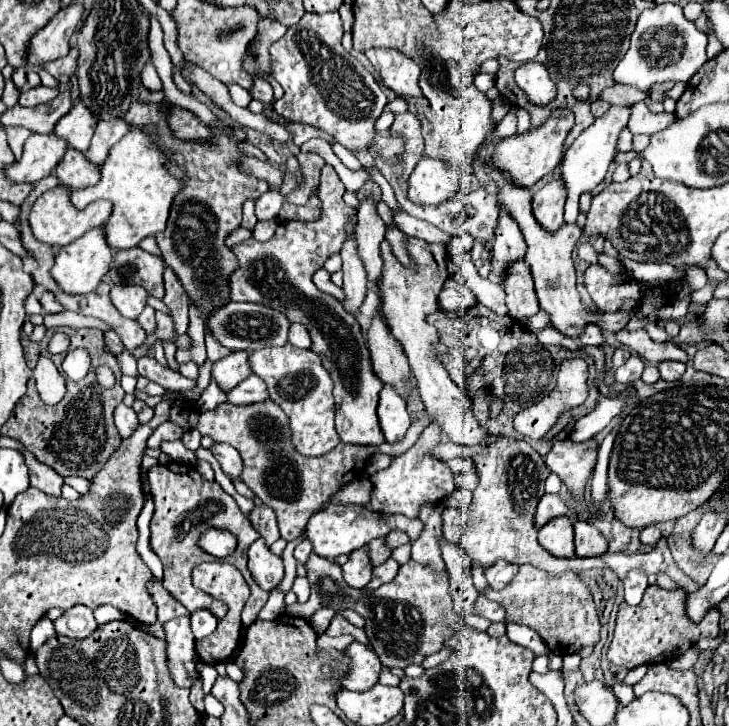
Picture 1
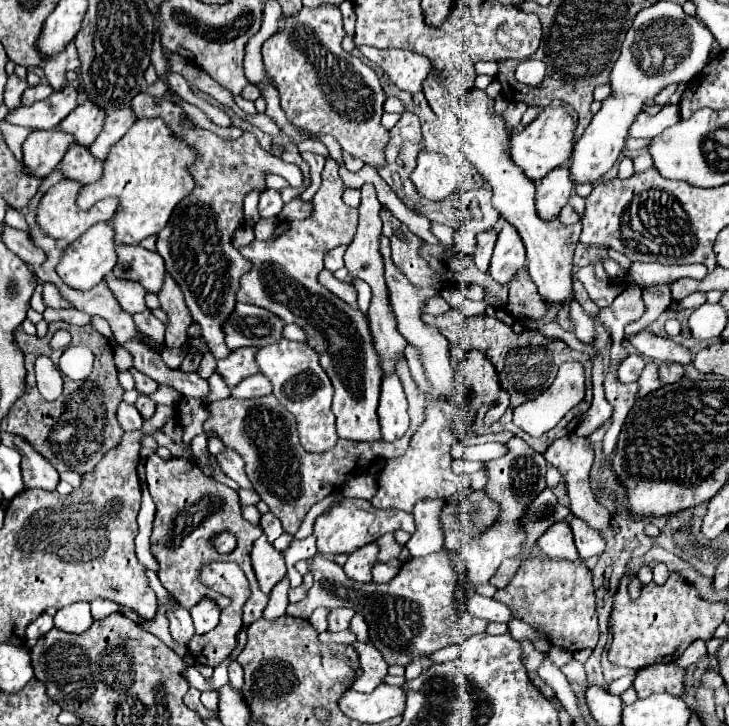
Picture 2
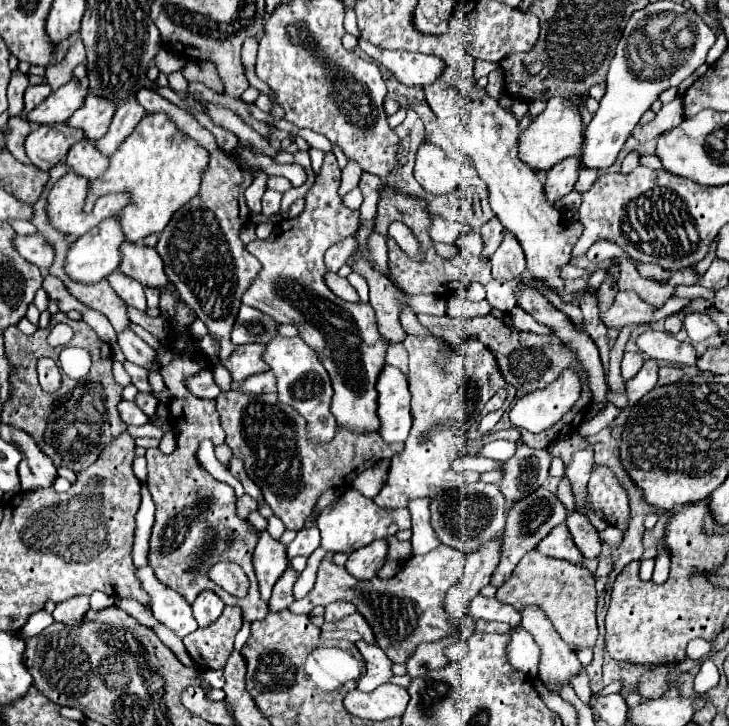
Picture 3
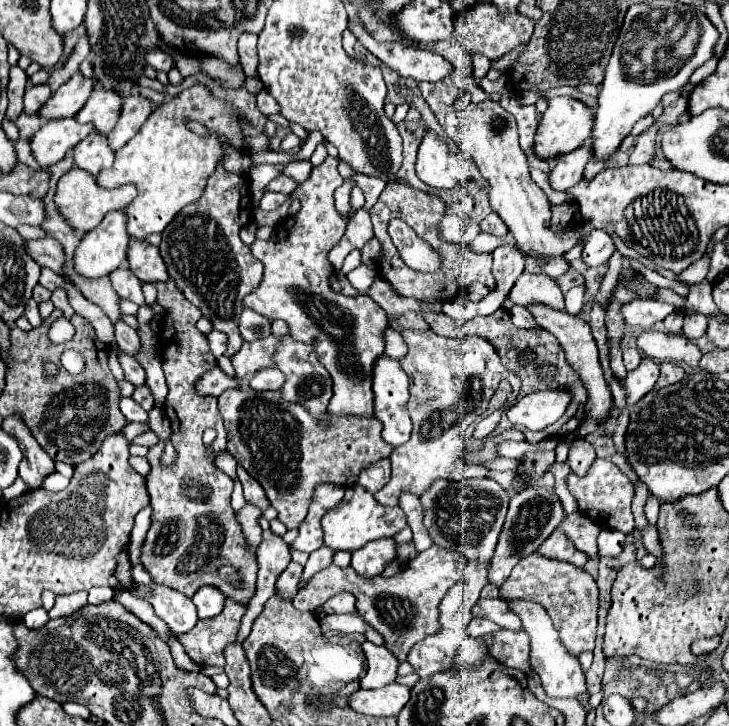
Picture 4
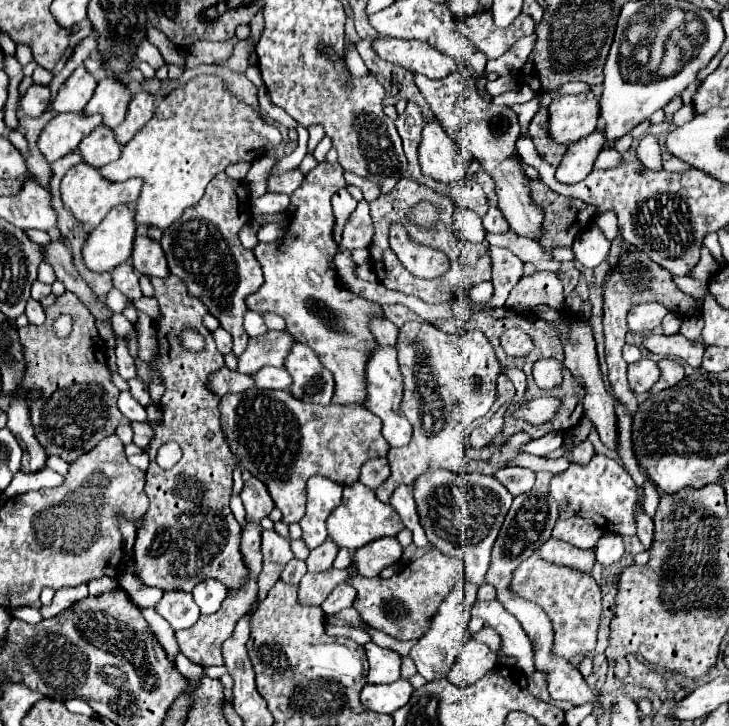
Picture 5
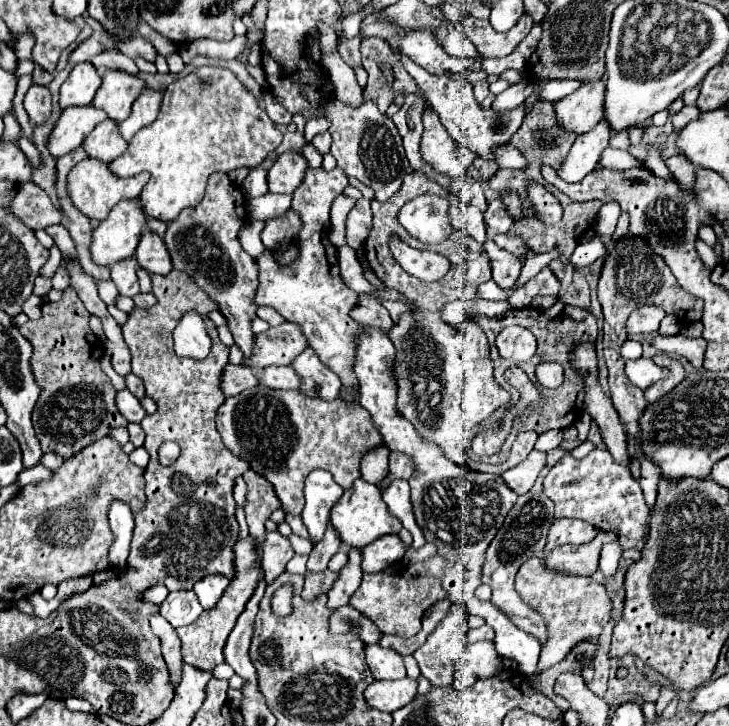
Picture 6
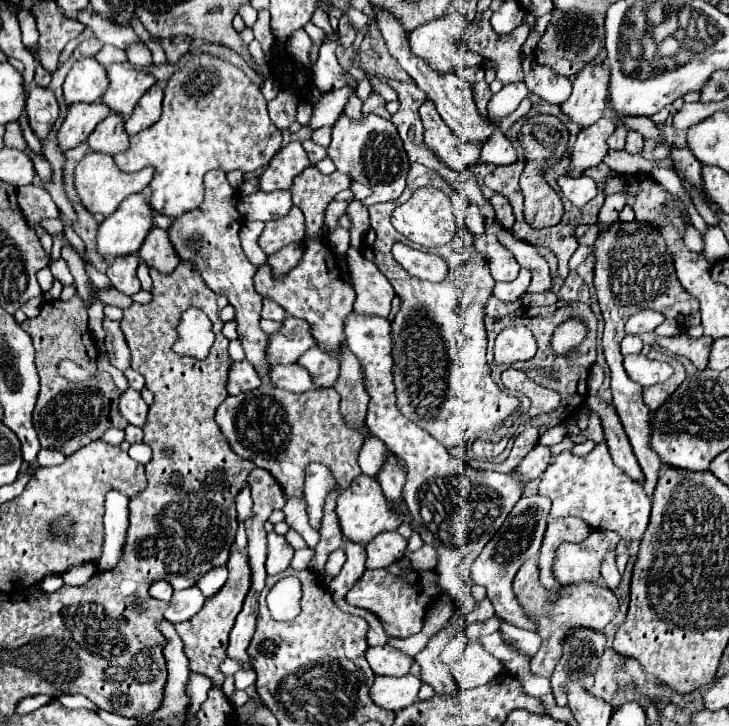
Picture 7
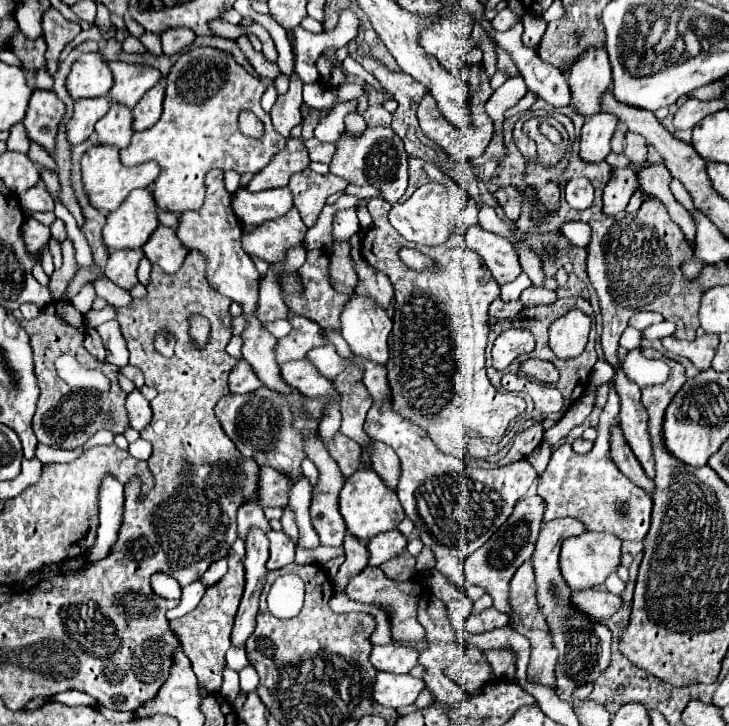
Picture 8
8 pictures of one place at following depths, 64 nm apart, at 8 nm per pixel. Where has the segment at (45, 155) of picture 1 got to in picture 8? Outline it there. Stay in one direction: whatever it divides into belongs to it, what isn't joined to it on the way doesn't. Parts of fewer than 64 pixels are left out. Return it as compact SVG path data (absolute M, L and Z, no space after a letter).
M82 98L74 102L74 116L66 124L66 134L70 144L84 142L92 132L94 124L108 112L110 100L104 98Z

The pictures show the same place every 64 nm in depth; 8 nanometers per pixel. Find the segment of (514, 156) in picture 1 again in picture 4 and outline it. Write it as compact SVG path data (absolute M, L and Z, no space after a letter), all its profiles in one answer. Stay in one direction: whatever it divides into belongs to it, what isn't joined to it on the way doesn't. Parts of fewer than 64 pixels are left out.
M556 96L550 100L548 110L542 114L542 120L538 122L534 150L544 160L572 152L592 136L592 128L594 128L594 108L586 106L582 100L576 100L572 96Z

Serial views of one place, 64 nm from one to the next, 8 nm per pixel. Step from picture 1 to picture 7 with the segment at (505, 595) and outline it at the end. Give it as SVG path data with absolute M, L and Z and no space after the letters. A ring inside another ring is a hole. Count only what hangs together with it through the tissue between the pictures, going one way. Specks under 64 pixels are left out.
M530 558L518 570L518 574L514 578L514 594L516 594L524 614L536 624L536 634L540 634L540 638L542 638L542 646L530 662L532 674L542 676L542 678L552 676L552 668L558 664L558 660L562 656L560 646L562 646L562 640L568 634L568 630L578 628L578 626L602 630L616 616L616 610L618 610L616 594L610 588L598 586L592 582L580 582L580 584L564 586L560 592L560 598L552 598L552 594L546 588L542 588L538 582L538 560L536 558ZM532 578L534 578L534 582L532 582Z

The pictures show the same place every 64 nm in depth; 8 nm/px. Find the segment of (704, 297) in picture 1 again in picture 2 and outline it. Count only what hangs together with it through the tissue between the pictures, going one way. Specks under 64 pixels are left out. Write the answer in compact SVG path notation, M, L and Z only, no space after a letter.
M694 292L694 294L686 296L684 300L674 300L670 308L680 308L680 310L686 310L686 308L690 308L690 310L694 310L694 308L702 306L704 302L706 302L706 298L704 298L704 292Z

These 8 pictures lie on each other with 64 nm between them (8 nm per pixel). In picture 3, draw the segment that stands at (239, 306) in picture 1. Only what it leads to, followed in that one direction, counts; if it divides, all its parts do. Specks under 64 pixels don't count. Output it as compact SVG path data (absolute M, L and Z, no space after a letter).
M242 306L232 330L234 344L248 344L248 342L262 342L268 344L276 336L276 322L262 314L256 308Z

